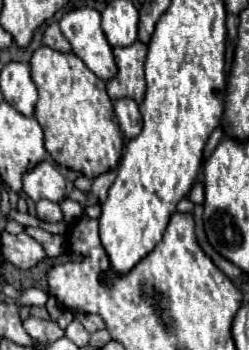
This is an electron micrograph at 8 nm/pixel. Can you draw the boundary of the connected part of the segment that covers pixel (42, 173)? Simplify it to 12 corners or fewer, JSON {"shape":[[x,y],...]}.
{"shape":[[51,162],[23,178],[33,200],[65,200],[65,178]]}

